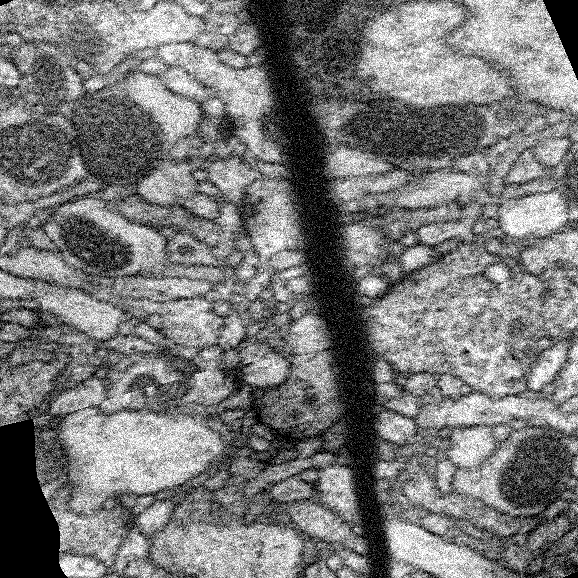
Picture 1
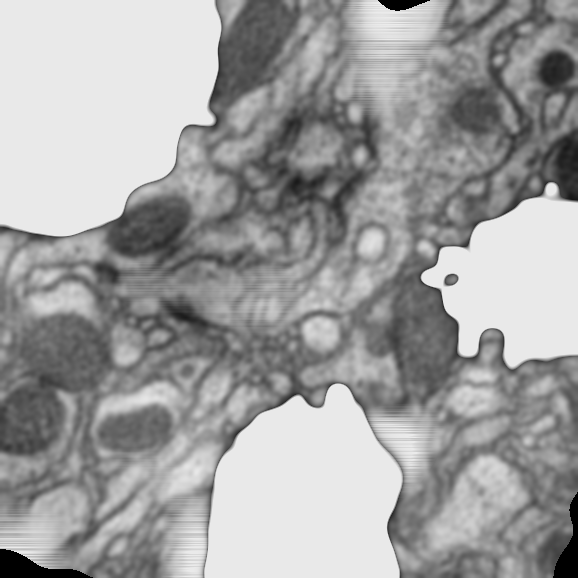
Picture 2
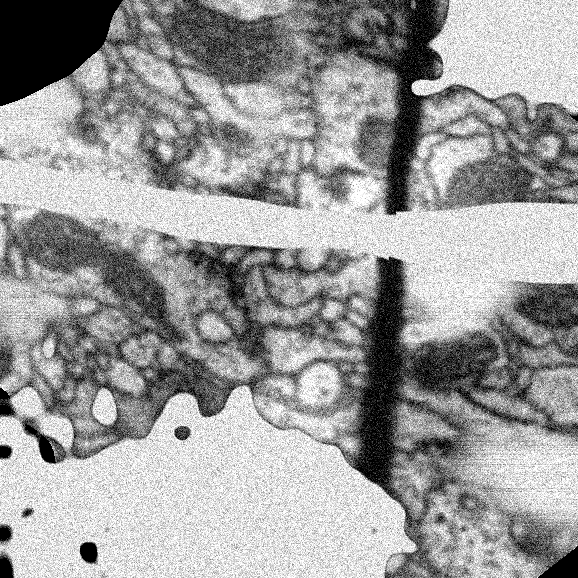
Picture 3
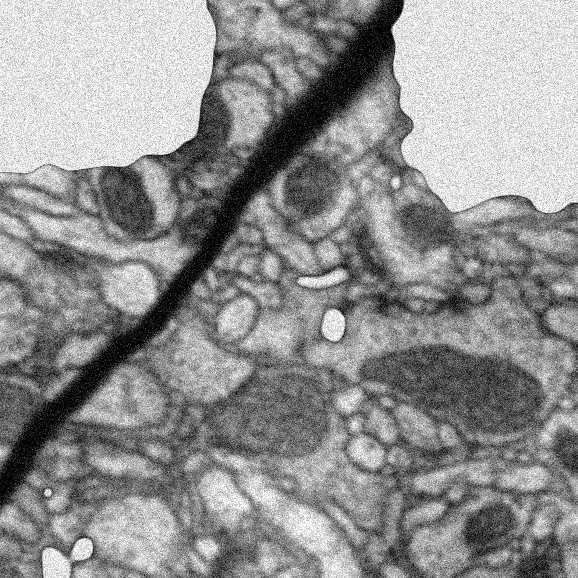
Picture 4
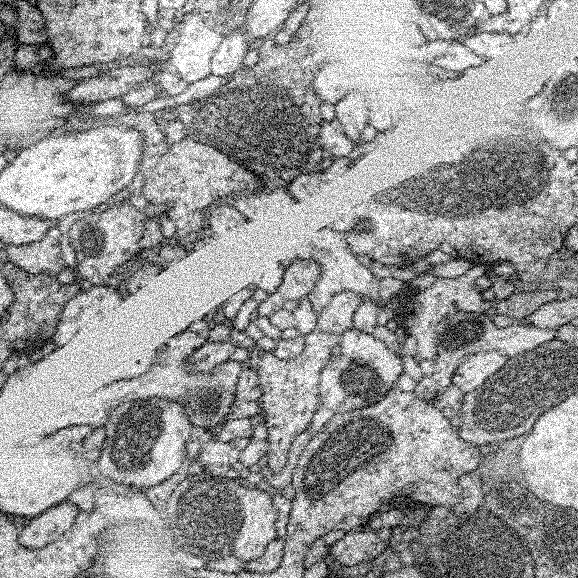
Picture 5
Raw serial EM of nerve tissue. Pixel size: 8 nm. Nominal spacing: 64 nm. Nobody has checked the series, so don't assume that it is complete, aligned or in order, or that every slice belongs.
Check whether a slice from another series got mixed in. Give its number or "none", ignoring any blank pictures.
none

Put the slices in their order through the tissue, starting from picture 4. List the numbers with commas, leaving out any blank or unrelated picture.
4, 5, 3, 2, 1

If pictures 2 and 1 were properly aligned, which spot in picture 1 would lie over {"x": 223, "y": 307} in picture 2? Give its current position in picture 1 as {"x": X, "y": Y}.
{"x": 278, "y": 241}

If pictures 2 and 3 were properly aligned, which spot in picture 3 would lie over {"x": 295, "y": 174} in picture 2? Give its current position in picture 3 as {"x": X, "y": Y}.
{"x": 255, "y": 179}

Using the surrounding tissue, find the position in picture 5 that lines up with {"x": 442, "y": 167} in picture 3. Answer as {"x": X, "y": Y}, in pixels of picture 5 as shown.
{"x": 256, "y": 508}

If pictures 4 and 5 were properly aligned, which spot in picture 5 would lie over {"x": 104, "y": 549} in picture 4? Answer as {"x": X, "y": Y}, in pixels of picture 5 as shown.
{"x": 67, "y": 5}

